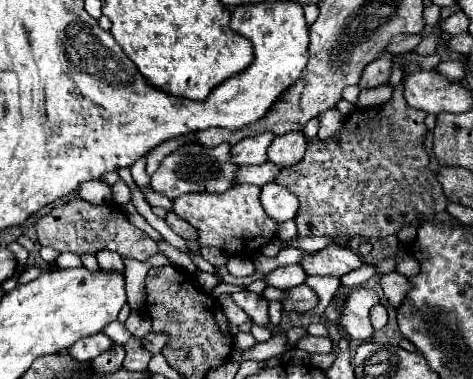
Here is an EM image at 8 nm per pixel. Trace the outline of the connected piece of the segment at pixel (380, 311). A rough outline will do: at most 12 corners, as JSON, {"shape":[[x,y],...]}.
{"shape":[[376,304],[370,310],[374,330],[380,330],[388,322],[386,308]]}

